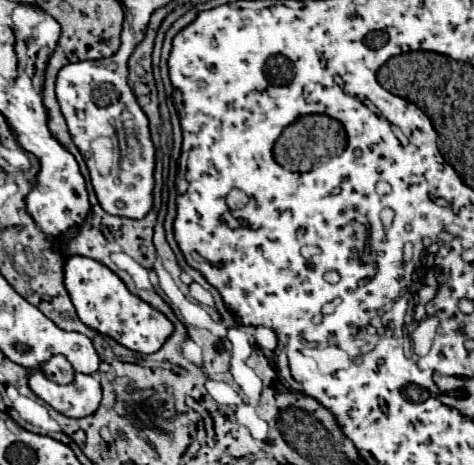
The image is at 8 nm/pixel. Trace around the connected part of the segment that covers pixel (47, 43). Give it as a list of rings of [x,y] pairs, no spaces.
[[[45,17],[45,25],[37,25],[33,29],[33,39],[31,39],[31,45],[39,45],[39,47],[47,47],[49,51],[55,49],[57,45],[57,39],[59,39],[59,27],[53,19]]]

